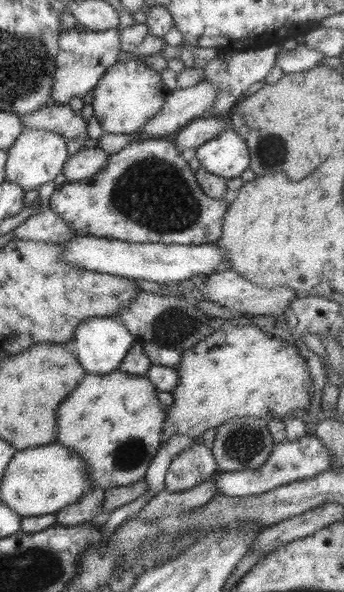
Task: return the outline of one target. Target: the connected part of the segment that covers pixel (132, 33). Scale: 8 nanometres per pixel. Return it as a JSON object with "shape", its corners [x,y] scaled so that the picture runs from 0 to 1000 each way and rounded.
{"shape":[[[398,41],[369,47],[343,49],[352,86],[372,88],[407,96],[433,96],[448,91],[468,91],[485,78],[477,64],[439,57],[424,41]]]}

